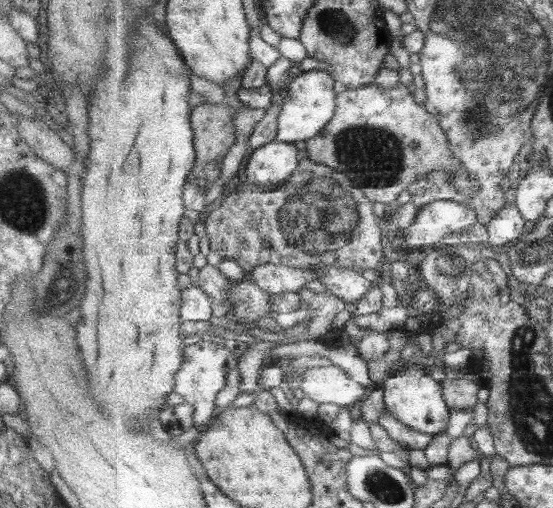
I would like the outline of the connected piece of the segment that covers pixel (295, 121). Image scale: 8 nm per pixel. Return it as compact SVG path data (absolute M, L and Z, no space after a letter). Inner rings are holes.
M312 69L302 72L288 87L288 95L278 116L277 142L308 141L320 134L335 117L337 94L334 92L334 76L327 71Z

